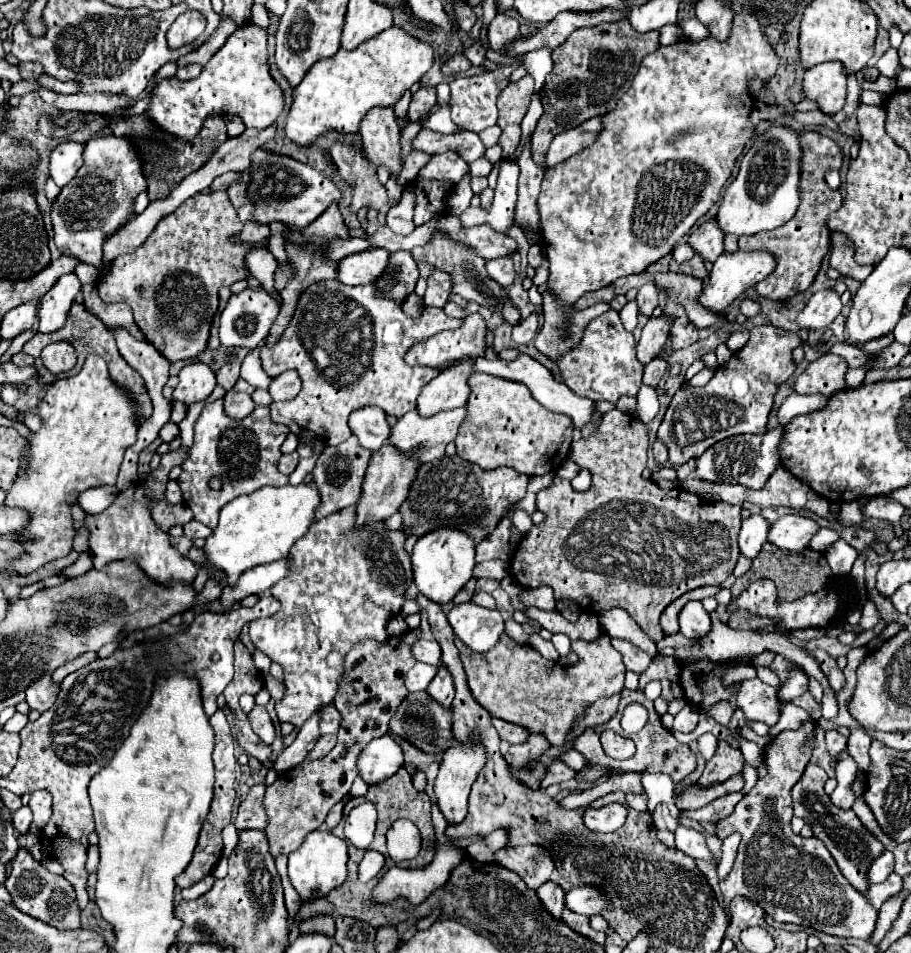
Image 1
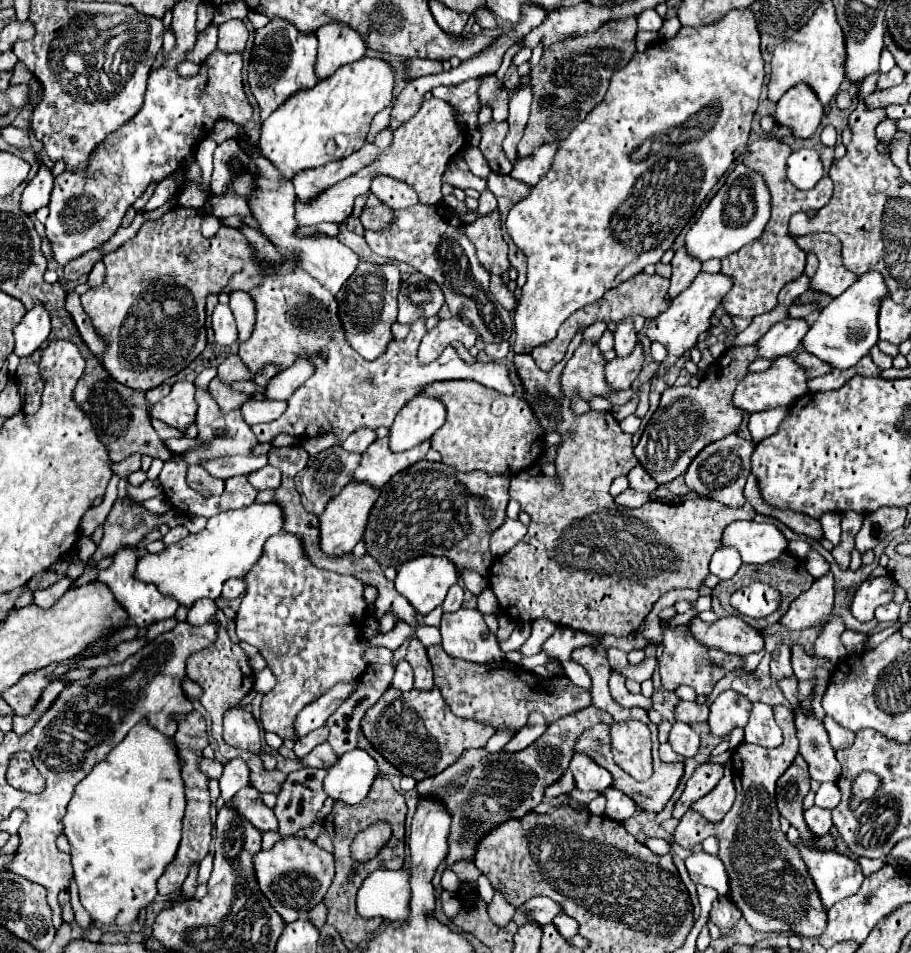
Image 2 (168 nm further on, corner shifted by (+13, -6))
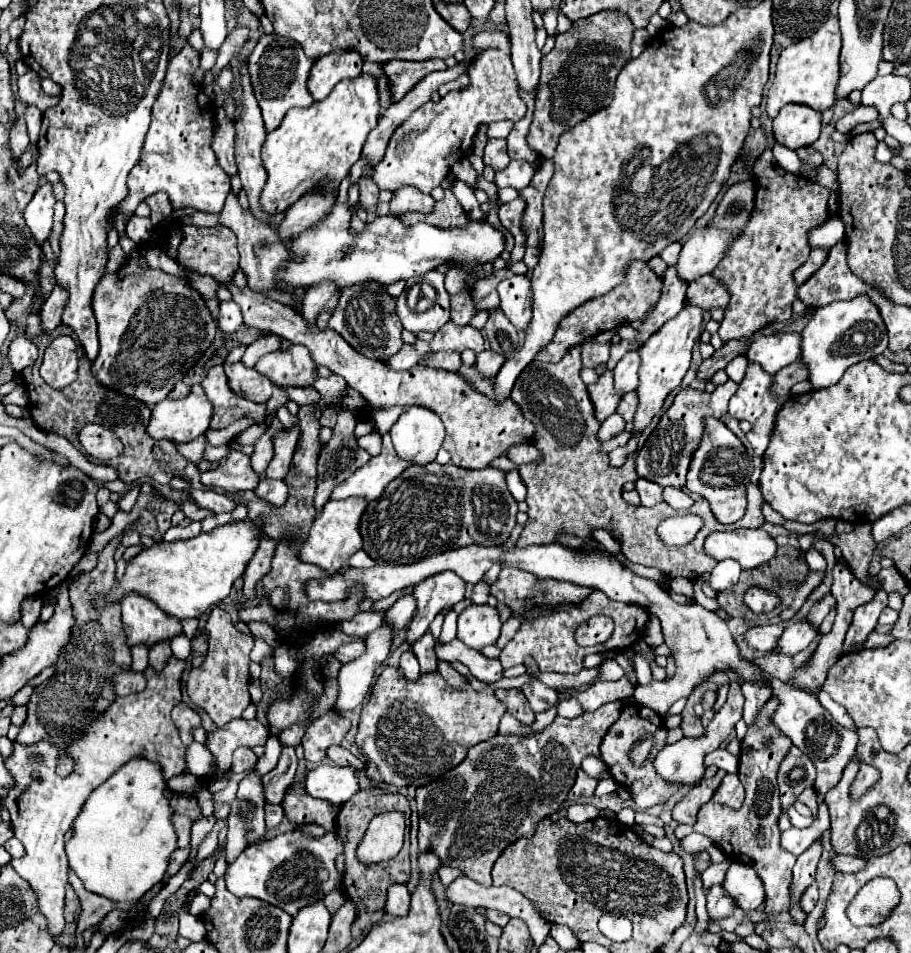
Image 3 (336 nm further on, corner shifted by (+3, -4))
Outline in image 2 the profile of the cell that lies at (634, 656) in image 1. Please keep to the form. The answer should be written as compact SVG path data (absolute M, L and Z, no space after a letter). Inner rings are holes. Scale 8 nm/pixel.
M614 672L610 674L610 682L608 682L608 686L610 686L610 694L612 694L612 698L614 698L620 706L626 708L640 707L646 711L652 708L651 698L647 698L643 695L630 694L630 692L626 690L624 682L626 682L626 678L622 678L620 674L614 674Z

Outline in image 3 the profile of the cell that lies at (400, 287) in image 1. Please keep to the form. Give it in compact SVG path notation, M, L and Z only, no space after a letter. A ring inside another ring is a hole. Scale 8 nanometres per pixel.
M362 282L342 290L330 328L336 330L354 350L368 358L388 358L402 348L402 324L396 314L396 298L390 296L378 282Z

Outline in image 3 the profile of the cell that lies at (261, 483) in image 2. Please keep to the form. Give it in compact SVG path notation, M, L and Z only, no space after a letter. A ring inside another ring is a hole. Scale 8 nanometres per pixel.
M264 478L260 480L260 484L256 486L254 494L258 498L264 498L268 500L270 504L274 506L282 506L286 502L286 496L288 496L288 488L282 480L270 480L270 478Z

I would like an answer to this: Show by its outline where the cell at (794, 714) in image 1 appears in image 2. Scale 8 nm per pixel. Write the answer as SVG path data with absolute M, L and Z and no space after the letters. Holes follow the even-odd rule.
M754 702L748 724L744 726L744 742L752 742L764 748L776 748L782 744L782 732L772 716L772 706Z

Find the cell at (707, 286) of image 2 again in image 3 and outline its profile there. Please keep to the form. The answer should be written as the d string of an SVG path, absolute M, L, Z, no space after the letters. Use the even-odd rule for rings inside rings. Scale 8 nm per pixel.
M686 302L684 310L678 312L678 316L674 316L670 322L666 322L666 326L662 326L658 332L654 332L646 344L640 348L640 358L642 358L642 366L640 366L640 386L636 388L640 404L634 416L634 430L632 432L640 432L644 430L650 420L654 418L654 414L662 408L664 398L680 386L686 370L690 368L690 360L692 360L692 348L700 338L704 326L704 310L700 306L694 306L692 302Z

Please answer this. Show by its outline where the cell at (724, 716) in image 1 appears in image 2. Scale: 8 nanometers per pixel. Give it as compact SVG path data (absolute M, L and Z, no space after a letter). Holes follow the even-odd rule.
M680 702L676 706L676 720L686 722L686 724L696 724L696 722L706 722L710 713L706 704L696 704L696 702Z

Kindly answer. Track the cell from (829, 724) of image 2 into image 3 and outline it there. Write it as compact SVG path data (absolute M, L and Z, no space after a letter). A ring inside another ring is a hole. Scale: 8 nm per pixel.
M824 690L818 692L818 700L820 700L820 704L832 714L832 718L834 718L842 728L846 728L846 730L856 730L856 726L854 726L852 718L848 716L848 712L846 712L840 704L836 704Z

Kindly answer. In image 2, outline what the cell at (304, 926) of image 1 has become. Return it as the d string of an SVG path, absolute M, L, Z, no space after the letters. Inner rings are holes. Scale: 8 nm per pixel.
M320 902L312 912L308 912L308 918L312 918L312 924L316 924L316 928L322 928L326 924L326 906Z

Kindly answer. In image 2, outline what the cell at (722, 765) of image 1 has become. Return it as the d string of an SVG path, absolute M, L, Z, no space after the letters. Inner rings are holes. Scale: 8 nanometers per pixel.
M702 764L696 768L696 772L692 774L692 778L686 782L686 788L680 796L680 800L674 806L672 818L680 820L682 814L702 796L706 796L720 780L720 776L724 774L724 768L720 764Z

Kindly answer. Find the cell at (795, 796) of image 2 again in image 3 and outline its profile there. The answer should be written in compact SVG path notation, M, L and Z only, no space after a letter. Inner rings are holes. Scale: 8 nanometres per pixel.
M792 746L778 770L778 788L780 788L782 808L792 808L798 796L806 788L812 788L814 778L816 778L816 768L812 760L802 750Z

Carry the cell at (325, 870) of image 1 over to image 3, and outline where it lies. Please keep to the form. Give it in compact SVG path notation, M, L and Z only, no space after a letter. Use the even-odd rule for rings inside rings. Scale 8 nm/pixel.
M296 830L278 834L272 840L248 846L236 862L228 864L224 874L226 886L240 898L254 896L296 916L302 906L320 902L338 886L340 872L336 868L336 856L342 854L342 848L342 840L334 832L324 838L312 838Z

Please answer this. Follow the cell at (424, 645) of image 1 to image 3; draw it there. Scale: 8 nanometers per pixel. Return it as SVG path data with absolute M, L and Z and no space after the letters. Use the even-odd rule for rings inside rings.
M352 642L352 644L340 646L334 656L336 656L342 664L346 664L346 662L350 662L350 660L362 656L364 652L366 652L366 644L364 644L364 642Z

